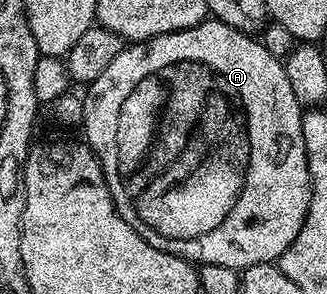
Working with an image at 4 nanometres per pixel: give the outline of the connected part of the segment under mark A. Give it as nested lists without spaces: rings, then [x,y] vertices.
[[[206,19],[190,29],[178,29],[153,37],[150,41],[130,44],[122,53],[115,55],[115,59],[111,59],[107,71],[103,71],[99,79],[89,84],[86,93],[89,94],[83,97],[84,140],[101,164],[109,194],[117,204],[119,215],[138,235],[147,239],[151,247],[173,253],[176,257],[184,257],[190,263],[219,263],[238,271],[250,269],[253,265],[276,262],[283,251],[291,247],[295,235],[299,235],[303,227],[309,206],[309,172],[301,130],[303,106],[291,91],[282,58],[271,55],[271,51],[267,51],[267,47],[263,47],[256,36],[239,31],[222,21]]]

